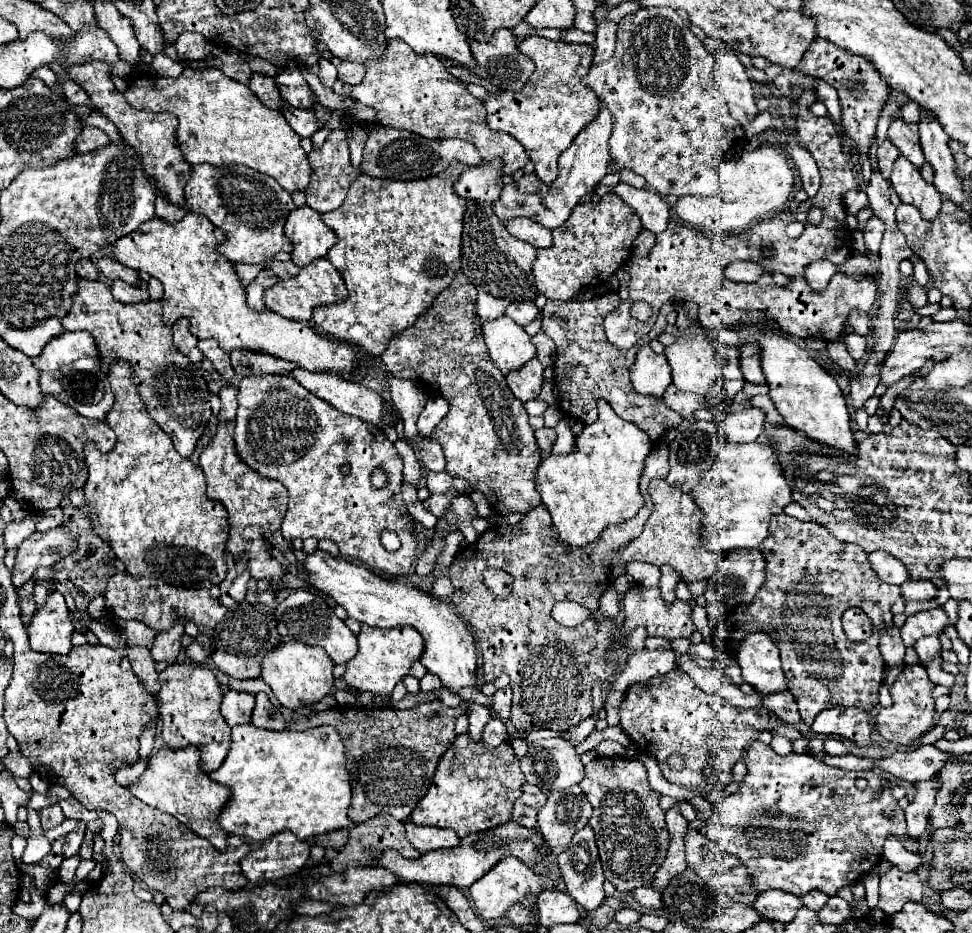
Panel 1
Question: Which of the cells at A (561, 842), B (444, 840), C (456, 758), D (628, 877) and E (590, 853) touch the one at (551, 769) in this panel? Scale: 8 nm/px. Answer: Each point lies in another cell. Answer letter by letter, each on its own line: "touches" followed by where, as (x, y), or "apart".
A: touches (562, 789)
B: apart
C: touches (522, 770)
D: touches (584, 775)
E: apart

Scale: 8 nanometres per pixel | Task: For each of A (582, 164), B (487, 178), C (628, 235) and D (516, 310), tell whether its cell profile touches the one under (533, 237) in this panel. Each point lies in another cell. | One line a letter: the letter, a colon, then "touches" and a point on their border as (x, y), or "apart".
A: touches (530, 219)
B: apart
C: touches (552, 242)
D: apart

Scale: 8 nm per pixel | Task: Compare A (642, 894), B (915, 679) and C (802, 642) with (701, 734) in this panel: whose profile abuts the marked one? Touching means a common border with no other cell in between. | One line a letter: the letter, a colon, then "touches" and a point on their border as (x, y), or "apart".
A: apart
B: apart
C: apart

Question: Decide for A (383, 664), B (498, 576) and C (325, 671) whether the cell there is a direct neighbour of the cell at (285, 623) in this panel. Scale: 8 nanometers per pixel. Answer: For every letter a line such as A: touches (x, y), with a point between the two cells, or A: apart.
A: touches (356, 652)
B: apart
C: touches (312, 645)

